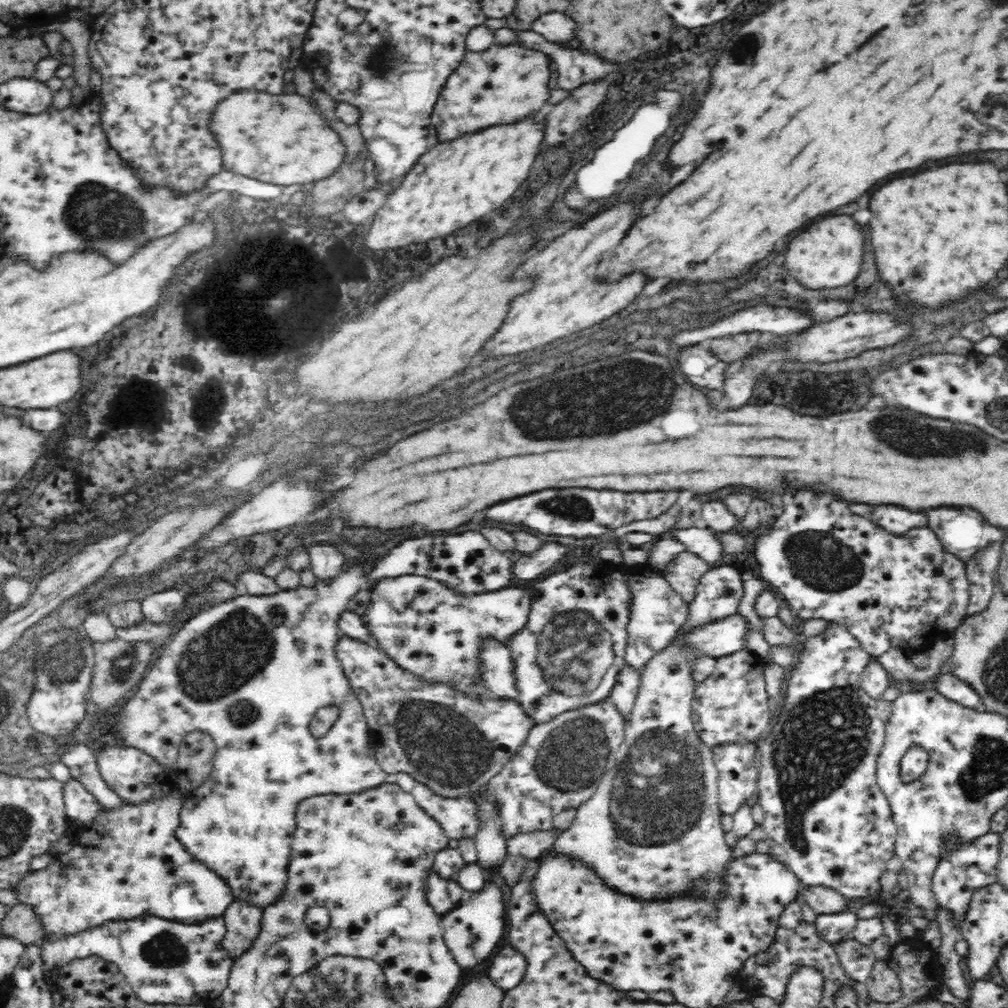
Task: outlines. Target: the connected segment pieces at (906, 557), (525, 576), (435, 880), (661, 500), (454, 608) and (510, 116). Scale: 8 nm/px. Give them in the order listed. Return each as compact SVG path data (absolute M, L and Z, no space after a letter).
M798 492L796 500L792 504L784 505L782 511L778 512L773 529L752 538L755 545L752 551L760 563L761 576L766 578L767 583L772 583L782 591L782 595L790 601L799 622L809 619L823 619L844 625L849 630L849 634L852 634L860 646L873 657L882 656L888 652L888 649L894 647L902 649L908 658L930 652L934 642L938 639L948 640L970 616L968 607L972 594L970 593L970 580L968 578L968 563L964 563L956 555L948 552L934 530L930 530L928 526L916 526L916 528L910 528L901 535L894 534L873 525L868 517L860 518L858 515L852 515L846 506L848 506L846 502L840 502L840 500L830 498L830 496L816 498L812 492Z
M544 544L544 546L532 555L515 555L518 562L514 562L511 575L514 574L520 580L532 580L538 574L543 574L550 569L559 559L562 559L566 546L562 544Z
M433 870L428 875L427 899L440 916L454 910L466 896L466 891L455 879L443 879Z
M546 488L540 492L530 492L520 498L498 502L484 512L486 520L500 524L520 524L542 534L556 536L600 536L618 530L624 524L636 520L658 518L668 512L678 500L678 492L612 492L612 490L590 490L590 488Z
M402 576L382 580L378 590L372 591L372 602L363 615L364 623L376 637L379 648L393 658L400 666L422 674L423 678L440 682L458 682L455 688L472 697L496 698L485 691L482 683L474 683L474 668L480 636L495 636L504 641L506 636L515 634L527 622L531 597L522 588L507 588L476 596L462 597L426 576Z
M515 42L509 45L496 43L484 52L467 51L464 60L447 80L444 90L439 96L432 114L433 127L439 143L450 142L462 135L478 132L493 125L514 124L520 122L534 112L540 111L540 96L550 82L551 73L548 69L550 58L542 51L530 49Z

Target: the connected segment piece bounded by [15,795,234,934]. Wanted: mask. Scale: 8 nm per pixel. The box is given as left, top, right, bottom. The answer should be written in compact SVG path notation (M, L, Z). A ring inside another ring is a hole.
M172 795L167 799L130 804L116 810L105 808L99 821L94 818L94 824L78 824L79 831L72 836L71 849L58 854L58 858L46 868L28 873L16 886L21 902L35 906L47 934L80 932L106 920L134 918L140 914L154 914L172 920L176 918L182 922L202 922L219 917L234 896L219 875L196 862L175 838L178 810L183 800Z

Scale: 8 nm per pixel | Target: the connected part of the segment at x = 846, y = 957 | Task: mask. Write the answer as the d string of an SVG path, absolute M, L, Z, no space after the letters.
M852 938L840 943L835 951L844 972L851 979L864 983L870 976L872 964L877 960L873 948L874 945L862 944L858 939Z

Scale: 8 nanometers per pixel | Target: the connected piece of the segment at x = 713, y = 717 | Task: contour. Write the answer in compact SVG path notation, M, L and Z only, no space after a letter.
M748 649L718 658L718 664L706 678L697 682L692 704L692 722L704 744L712 750L728 745L756 743L766 732L772 718L765 683L766 661Z

